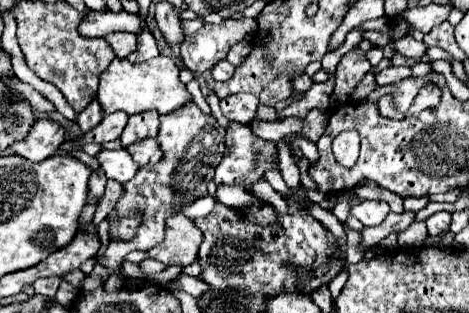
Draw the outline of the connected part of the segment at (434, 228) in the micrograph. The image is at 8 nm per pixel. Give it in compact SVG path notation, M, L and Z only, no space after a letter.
M439 211L439 213L433 213L431 217L427 217L427 229L429 229L429 235L441 235L449 229L449 223L451 223L451 215L447 211Z

